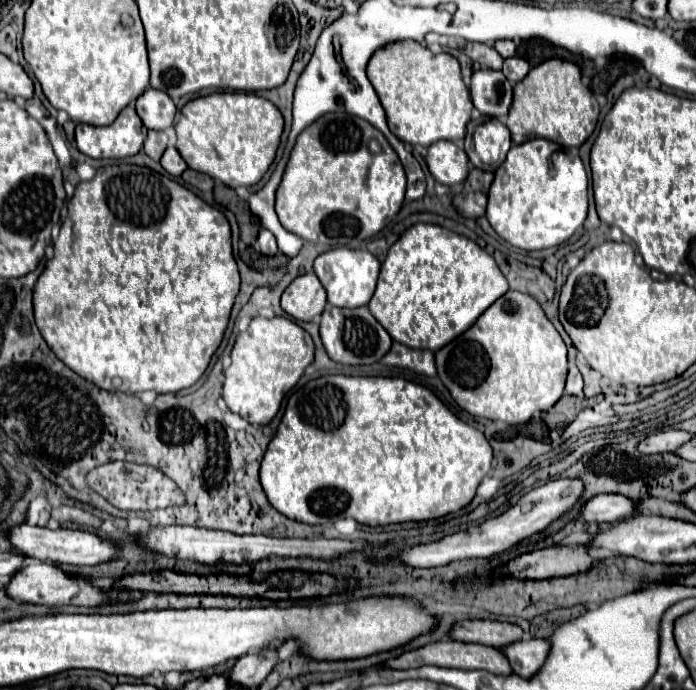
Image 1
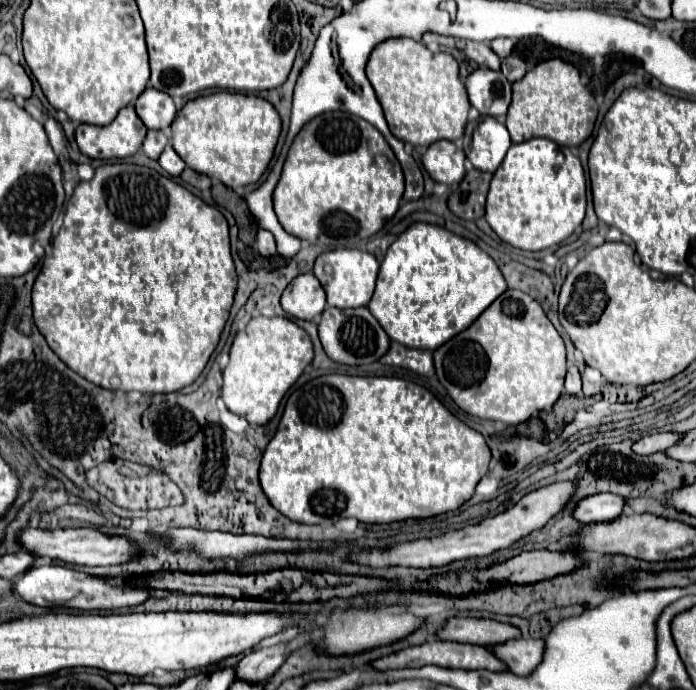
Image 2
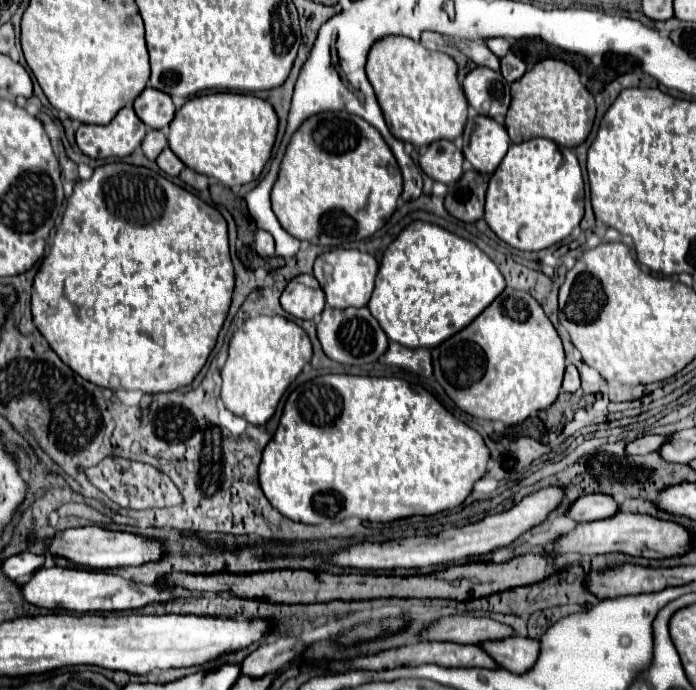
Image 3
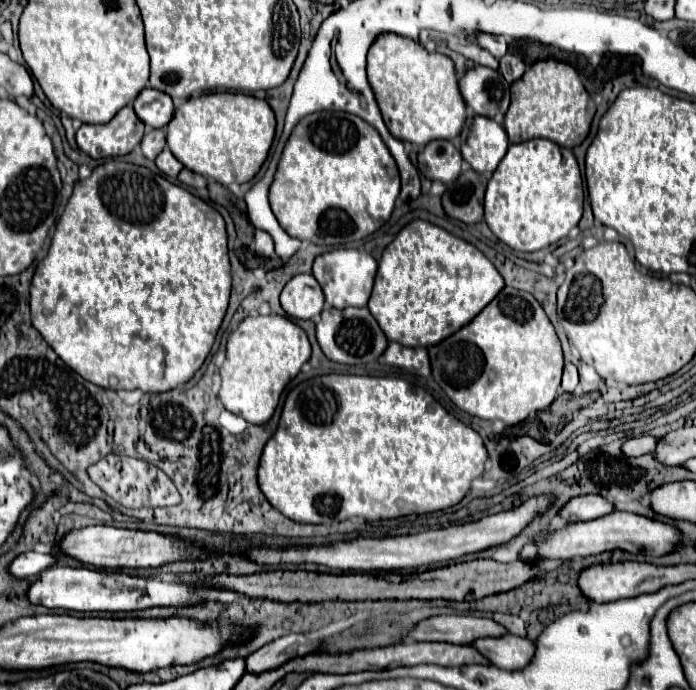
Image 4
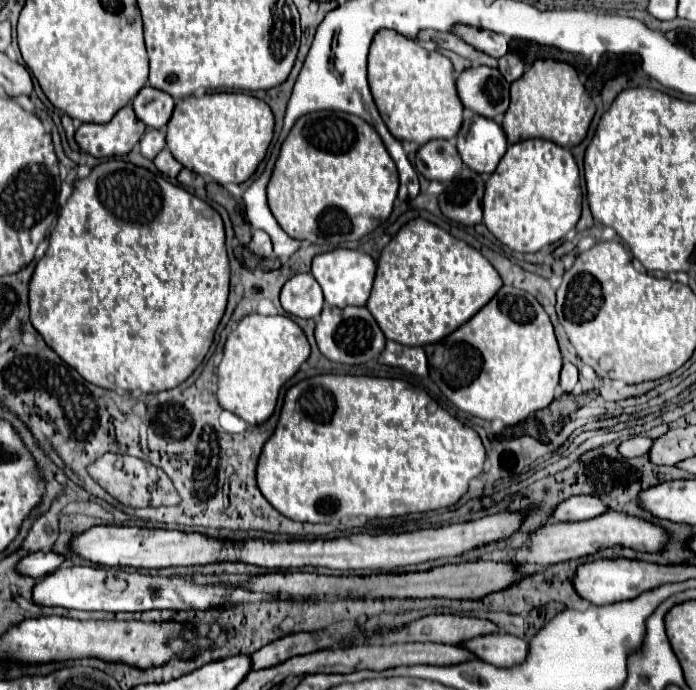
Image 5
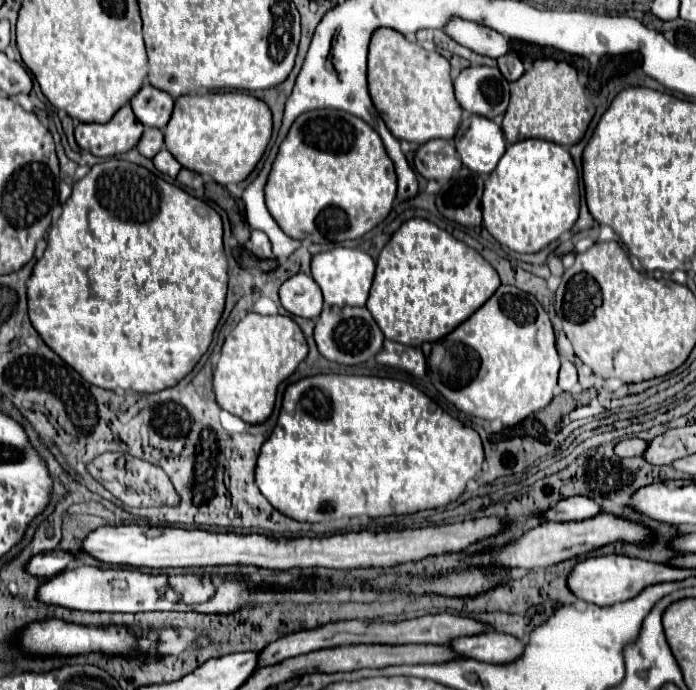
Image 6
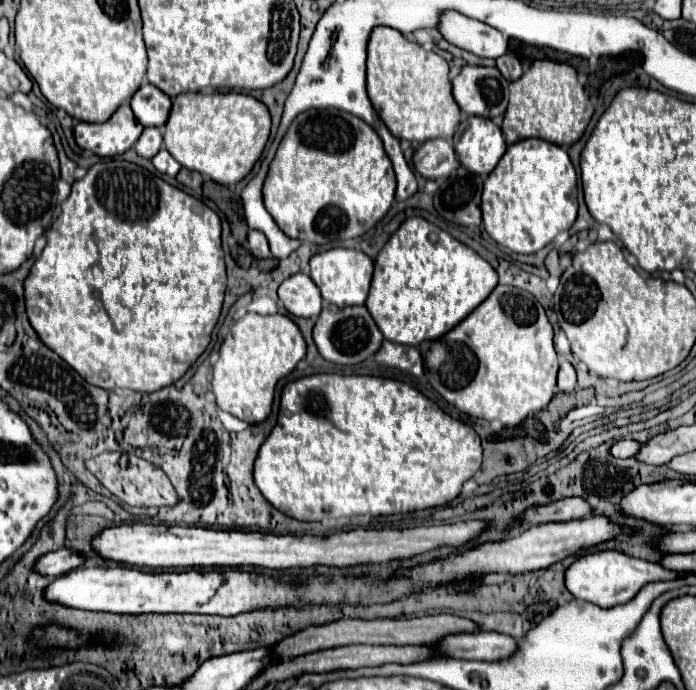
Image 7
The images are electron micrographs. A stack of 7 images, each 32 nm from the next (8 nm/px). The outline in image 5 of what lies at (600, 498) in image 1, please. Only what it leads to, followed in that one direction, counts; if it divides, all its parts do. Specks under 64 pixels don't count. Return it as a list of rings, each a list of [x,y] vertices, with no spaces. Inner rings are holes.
[[[572,496],[556,506],[552,516],[560,522],[574,522],[574,520],[590,520],[594,516],[604,514],[608,508],[596,500],[594,496]]]

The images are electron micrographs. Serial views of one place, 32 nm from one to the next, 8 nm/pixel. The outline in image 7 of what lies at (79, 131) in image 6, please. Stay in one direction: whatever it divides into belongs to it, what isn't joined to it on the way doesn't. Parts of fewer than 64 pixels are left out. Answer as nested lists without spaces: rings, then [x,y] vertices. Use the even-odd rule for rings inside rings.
[[[122,104],[110,120],[102,124],[78,122],[74,126],[76,144],[84,150],[92,150],[98,156],[116,156],[124,154],[134,146],[142,132],[142,124],[136,120],[130,104]]]

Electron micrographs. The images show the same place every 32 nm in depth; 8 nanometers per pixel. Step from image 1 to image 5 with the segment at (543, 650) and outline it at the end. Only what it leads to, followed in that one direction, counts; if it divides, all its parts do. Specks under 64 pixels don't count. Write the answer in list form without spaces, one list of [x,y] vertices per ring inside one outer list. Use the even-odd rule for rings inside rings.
[[[504,632],[476,636],[460,642],[458,646],[472,652],[478,660],[484,660],[488,664],[502,666],[502,668],[524,662],[524,656],[528,652],[528,644],[522,638],[516,638]]]

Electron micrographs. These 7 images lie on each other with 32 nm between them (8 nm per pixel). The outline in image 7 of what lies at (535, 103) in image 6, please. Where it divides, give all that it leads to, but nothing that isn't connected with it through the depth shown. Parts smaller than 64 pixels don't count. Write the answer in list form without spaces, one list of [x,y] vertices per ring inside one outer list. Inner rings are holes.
[[[536,60],[530,70],[510,84],[510,104],[504,114],[502,134],[508,146],[526,138],[542,138],[558,146],[572,146],[584,134],[592,114],[594,106],[572,66],[552,60]]]

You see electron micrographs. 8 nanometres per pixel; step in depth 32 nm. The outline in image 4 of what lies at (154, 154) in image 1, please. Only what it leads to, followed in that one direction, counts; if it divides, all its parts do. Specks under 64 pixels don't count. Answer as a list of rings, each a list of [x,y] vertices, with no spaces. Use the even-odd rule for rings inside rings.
[[[150,128],[150,130],[144,134],[144,140],[140,142],[142,154],[144,154],[148,160],[154,160],[154,158],[158,156],[158,152],[162,152],[164,146],[166,146],[166,134],[164,134],[164,130],[154,130],[154,128]]]

